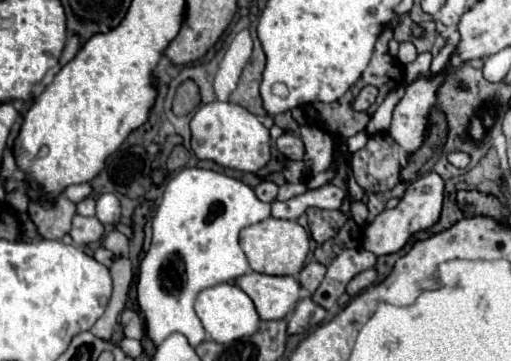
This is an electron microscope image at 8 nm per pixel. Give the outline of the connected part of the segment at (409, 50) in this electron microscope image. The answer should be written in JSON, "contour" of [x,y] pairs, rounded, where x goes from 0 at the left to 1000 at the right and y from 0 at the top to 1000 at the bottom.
{"contour":[[[793,114],[793,119],[781,125],[781,158],[777,158],[777,163],[781,163],[789,180],[812,169],[812,158],[816,158],[816,136],[812,136],[812,125],[808,125],[804,114]]]}

